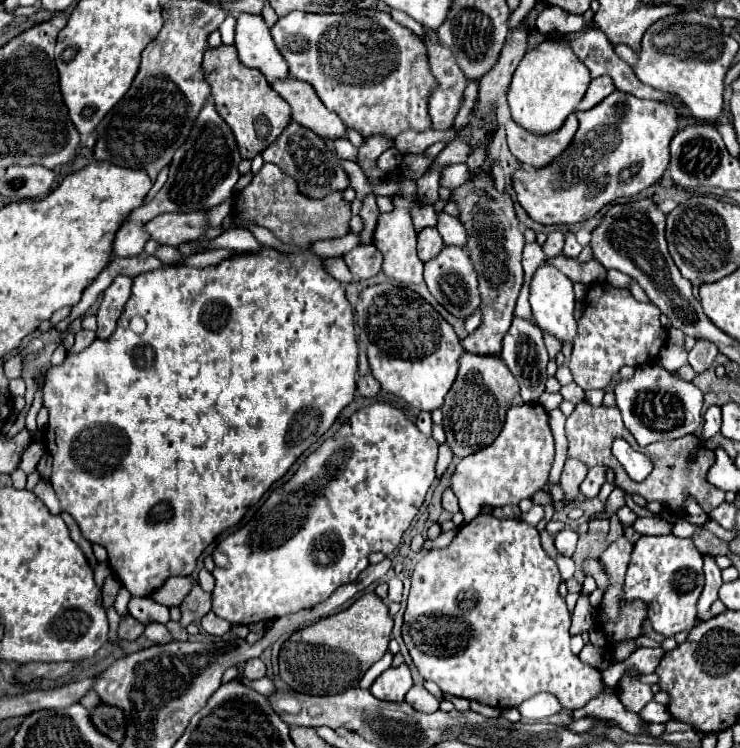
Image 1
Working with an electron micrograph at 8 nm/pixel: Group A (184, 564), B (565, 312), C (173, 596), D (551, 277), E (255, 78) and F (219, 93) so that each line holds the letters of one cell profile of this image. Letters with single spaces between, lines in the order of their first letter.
A
B D
C
E F

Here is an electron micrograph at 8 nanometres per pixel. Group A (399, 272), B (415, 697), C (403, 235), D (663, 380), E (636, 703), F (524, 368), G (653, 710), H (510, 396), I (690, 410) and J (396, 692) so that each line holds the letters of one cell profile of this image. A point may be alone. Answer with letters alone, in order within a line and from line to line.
A C
B
D I
E
F
G
H
J

